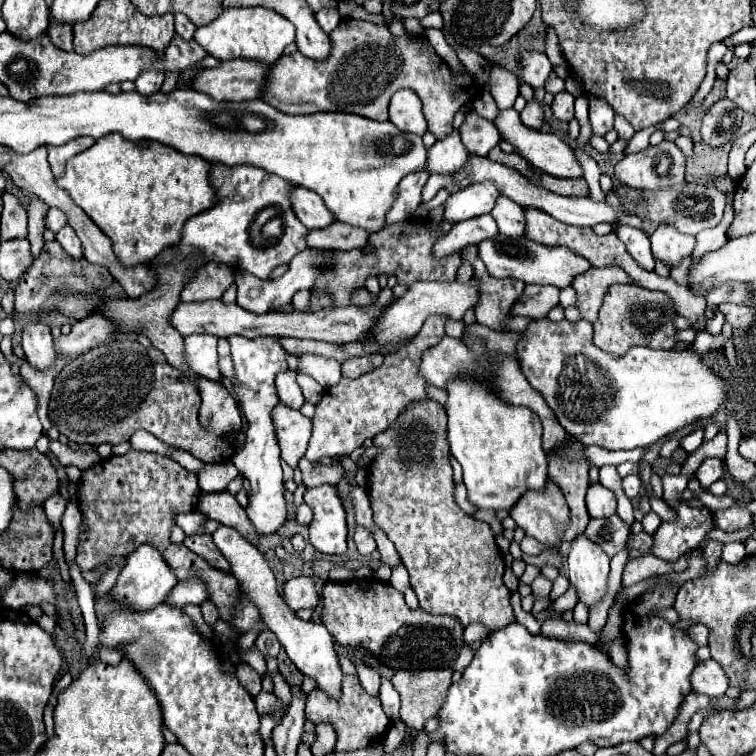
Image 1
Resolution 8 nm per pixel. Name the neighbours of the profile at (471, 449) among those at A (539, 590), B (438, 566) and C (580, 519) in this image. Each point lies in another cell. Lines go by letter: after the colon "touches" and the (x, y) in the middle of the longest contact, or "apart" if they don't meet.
A: apart
B: touches (446, 431)
C: touches (547, 467)

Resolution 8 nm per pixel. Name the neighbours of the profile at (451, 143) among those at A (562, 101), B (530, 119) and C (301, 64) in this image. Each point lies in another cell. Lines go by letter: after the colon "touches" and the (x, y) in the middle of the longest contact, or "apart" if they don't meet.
A: apart
B: apart
C: touches (446, 135)

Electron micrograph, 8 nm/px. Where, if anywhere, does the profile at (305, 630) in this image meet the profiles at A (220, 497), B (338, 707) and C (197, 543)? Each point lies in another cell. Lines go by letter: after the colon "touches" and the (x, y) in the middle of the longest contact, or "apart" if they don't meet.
A: touches (239, 532)
B: touches (328, 695)
C: touches (222, 553)

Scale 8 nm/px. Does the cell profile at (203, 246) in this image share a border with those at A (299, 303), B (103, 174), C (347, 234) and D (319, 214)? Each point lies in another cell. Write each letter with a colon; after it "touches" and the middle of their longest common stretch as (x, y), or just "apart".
A: apart
B: touches (193, 216)
C: touches (304, 239)
D: touches (293, 210)

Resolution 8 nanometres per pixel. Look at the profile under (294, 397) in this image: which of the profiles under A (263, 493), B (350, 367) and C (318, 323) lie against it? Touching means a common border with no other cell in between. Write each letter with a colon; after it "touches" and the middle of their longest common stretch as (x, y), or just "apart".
A: touches (275, 384)
B: apart
C: apart

